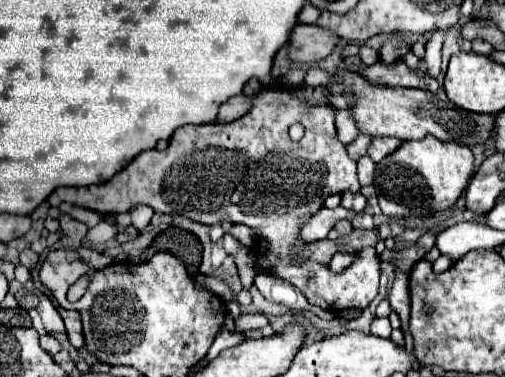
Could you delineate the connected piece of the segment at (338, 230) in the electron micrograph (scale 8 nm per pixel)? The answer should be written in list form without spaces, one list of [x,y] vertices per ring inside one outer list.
[[[340,220],[340,222],[332,228],[332,232],[328,234],[328,238],[330,238],[330,240],[338,240],[338,238],[350,234],[350,232],[352,232],[352,224],[350,224],[348,220]]]

